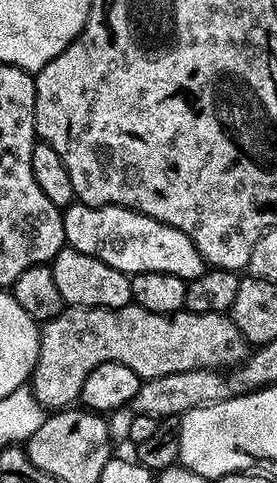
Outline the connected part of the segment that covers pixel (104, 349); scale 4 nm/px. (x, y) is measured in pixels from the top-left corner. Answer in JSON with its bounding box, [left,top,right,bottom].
[30,305,250,409]

